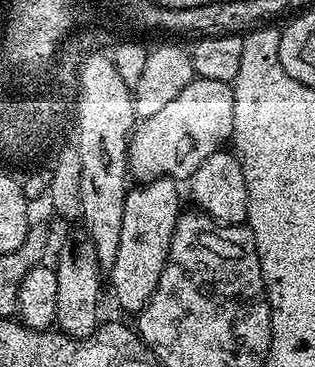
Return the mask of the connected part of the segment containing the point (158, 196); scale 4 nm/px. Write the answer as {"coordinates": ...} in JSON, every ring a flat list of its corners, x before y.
{"coordinates":[[168,176,133,187,125,193,119,250,112,268,107,272,107,284,113,287,113,296,118,306,130,314,143,311,151,294,155,294,155,286,159,286,159,274,163,274,167,266,175,222,183,211,181,192,177,189,180,188,178,181,170,180]]}

